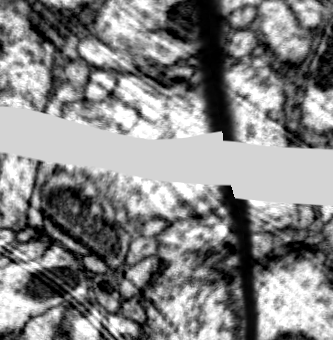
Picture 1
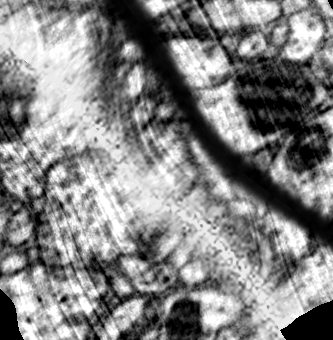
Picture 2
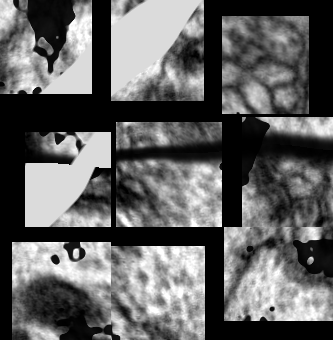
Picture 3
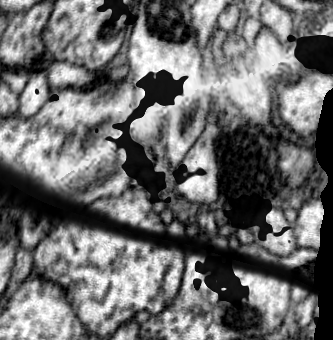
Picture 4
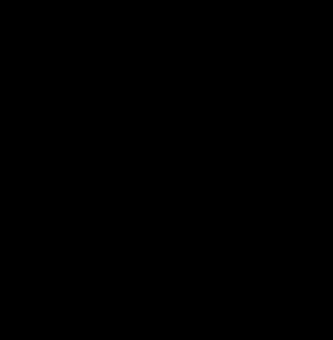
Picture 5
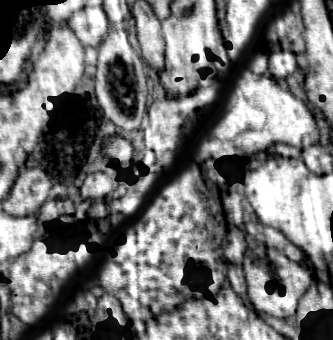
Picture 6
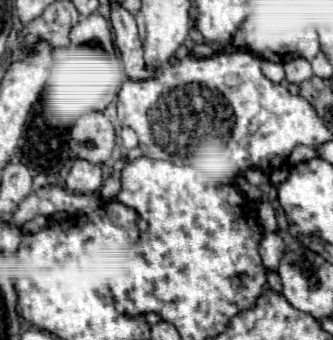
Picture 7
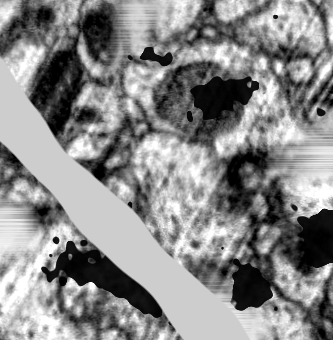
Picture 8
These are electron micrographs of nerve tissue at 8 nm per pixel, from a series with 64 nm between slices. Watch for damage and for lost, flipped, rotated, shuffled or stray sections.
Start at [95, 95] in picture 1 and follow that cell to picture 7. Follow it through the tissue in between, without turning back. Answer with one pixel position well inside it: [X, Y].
[275, 71]

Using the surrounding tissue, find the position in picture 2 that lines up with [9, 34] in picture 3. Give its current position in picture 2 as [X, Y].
[196, 34]

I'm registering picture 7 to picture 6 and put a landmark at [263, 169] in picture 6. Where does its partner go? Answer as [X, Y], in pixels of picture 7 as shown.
[292, 175]

